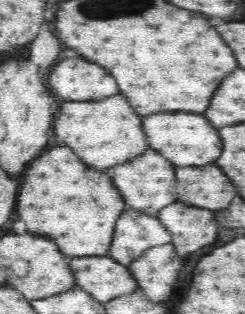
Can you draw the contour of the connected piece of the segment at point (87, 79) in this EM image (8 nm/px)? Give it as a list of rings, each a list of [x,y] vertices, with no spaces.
[[[61,59],[47,69],[47,83],[63,101],[89,101],[115,95],[113,77],[99,65],[77,59]]]

